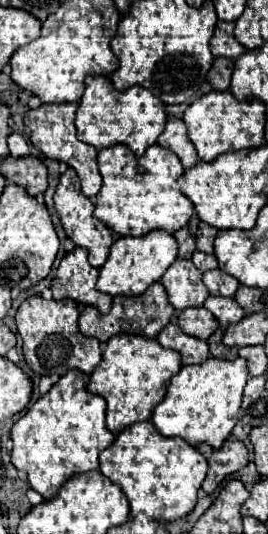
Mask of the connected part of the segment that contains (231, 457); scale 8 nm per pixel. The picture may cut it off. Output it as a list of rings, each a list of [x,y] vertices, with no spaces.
[[[228,438],[222,444],[222,448],[198,444],[198,450],[206,456],[206,460],[210,464],[208,476],[202,484],[202,490],[206,494],[212,494],[228,474],[232,474],[232,472],[236,472],[248,464],[248,450],[240,440]]]

